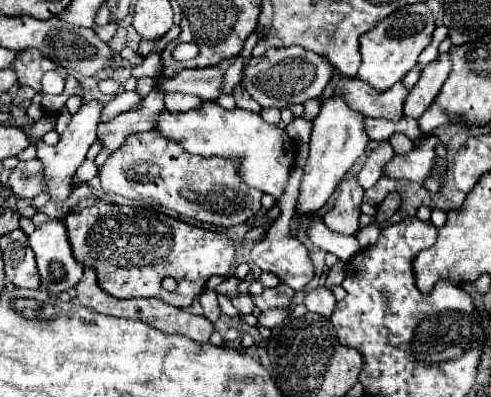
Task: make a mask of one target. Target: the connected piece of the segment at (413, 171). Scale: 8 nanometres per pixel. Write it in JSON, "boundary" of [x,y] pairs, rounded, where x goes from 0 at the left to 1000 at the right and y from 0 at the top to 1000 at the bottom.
{"boundary":[[[870,340],[853,360],[853,370],[845,370],[841,380],[825,390],[800,390],[796,406],[780,421],[780,441],[796,451],[833,451],[833,456],[862,461],[866,446],[874,446],[882,426],[882,401],[886,401],[882,370],[886,365],[890,365],[890,350]]]}

